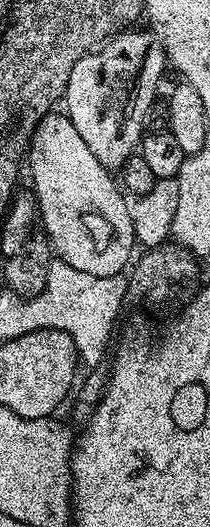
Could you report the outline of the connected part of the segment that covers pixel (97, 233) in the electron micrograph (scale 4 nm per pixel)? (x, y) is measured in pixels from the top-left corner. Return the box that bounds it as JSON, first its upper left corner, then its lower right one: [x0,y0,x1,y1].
[29,111,137,274]

